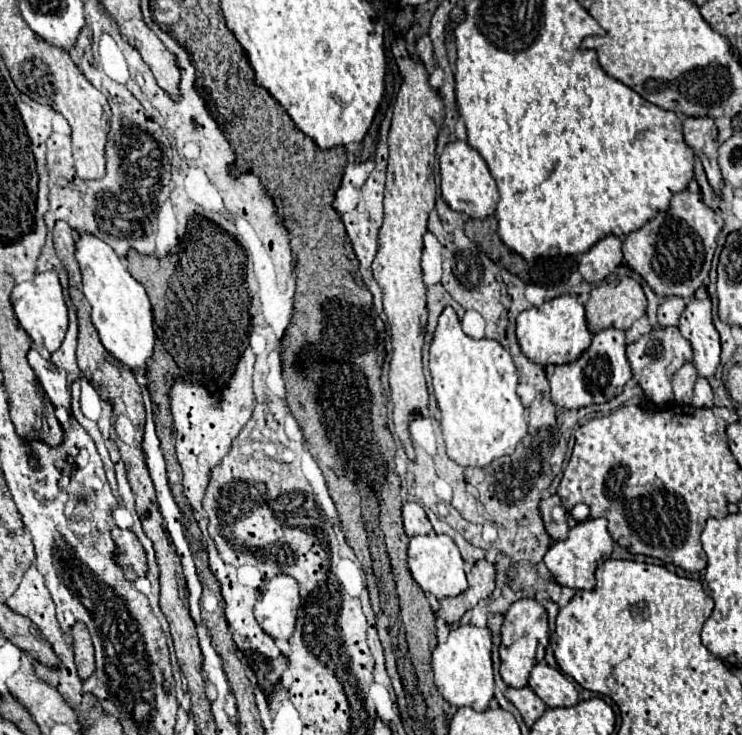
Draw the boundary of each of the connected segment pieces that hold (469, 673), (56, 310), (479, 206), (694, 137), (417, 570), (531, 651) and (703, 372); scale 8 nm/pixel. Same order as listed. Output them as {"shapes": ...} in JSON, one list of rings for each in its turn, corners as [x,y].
{"shapes":[[[[458,625],[450,631],[444,643],[438,643],[432,651],[434,683],[440,695],[454,707],[472,707],[474,711],[486,711],[494,697],[494,673],[492,673],[492,635],[490,629],[474,625]]],[[[54,271],[36,273],[34,279],[18,283],[14,287],[10,301],[12,301],[12,309],[14,309],[16,319],[20,321],[22,329],[32,337],[32,341],[36,345],[44,345],[50,353],[54,353],[62,345],[64,335],[66,335],[66,325],[68,325],[68,311],[64,305],[58,275]]],[[[452,141],[440,155],[440,191],[452,211],[466,213],[472,219],[484,219],[494,213],[498,203],[498,187],[492,179],[486,161],[466,141]]],[[[686,117],[682,123],[682,131],[684,131],[686,145],[694,151],[696,157],[700,157],[710,185],[714,187],[714,191],[718,191],[722,185],[722,175],[716,163],[718,129],[716,129],[714,119],[712,117]]],[[[418,535],[410,539],[408,547],[408,567],[412,571],[414,581],[422,587],[422,591],[432,593],[436,599],[456,597],[468,589],[468,581],[464,575],[464,561],[456,547],[456,543],[448,535]]],[[[520,599],[510,605],[508,613],[504,615],[504,623],[500,629],[500,675],[506,685],[510,687],[524,687],[528,683],[532,667],[544,659],[544,649],[548,647],[548,617],[546,609],[534,599]]],[[[690,299],[680,317],[678,329],[692,343],[698,375],[712,379],[720,363],[720,335],[712,323],[710,299]]]]}

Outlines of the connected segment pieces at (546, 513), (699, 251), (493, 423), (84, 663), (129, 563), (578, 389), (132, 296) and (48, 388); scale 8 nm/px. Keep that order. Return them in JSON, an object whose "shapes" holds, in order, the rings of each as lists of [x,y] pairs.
{"shapes":[[[[550,495],[548,499],[544,499],[540,503],[540,517],[542,517],[546,533],[550,535],[552,541],[566,539],[566,533],[570,529],[568,527],[568,513],[566,513],[566,509],[562,509],[558,495]]],[[[688,189],[676,193],[666,213],[658,213],[642,229],[626,235],[622,241],[624,263],[636,271],[658,297],[694,297],[696,289],[708,281],[712,255],[716,251],[716,239],[722,231],[724,221],[704,205],[702,195],[690,193]]],[[[446,307],[438,317],[438,327],[430,343],[428,367],[432,375],[434,395],[440,409],[440,423],[442,423],[448,457],[462,467],[484,467],[496,457],[514,453],[518,441],[528,431],[528,421],[526,421],[526,409],[522,407],[520,397],[516,395],[518,369],[506,349],[496,339],[468,337],[460,327],[456,311],[452,307]]],[[[76,621],[72,625],[72,639],[74,639],[74,661],[78,667],[78,675],[88,679],[94,673],[94,647],[90,641],[90,633],[84,623]]],[[[112,529],[112,539],[116,543],[116,563],[118,567],[126,571],[134,571],[138,577],[146,575],[146,553],[142,545],[138,543],[136,535],[128,529]]],[[[604,329],[592,337],[592,345],[574,361],[554,367],[550,375],[552,403],[564,409],[580,409],[594,403],[606,403],[618,397],[632,377],[626,357],[626,333],[620,329]]],[[[82,233],[74,245],[76,261],[80,263],[82,273],[82,293],[92,305],[92,323],[102,345],[130,369],[138,367],[142,373],[146,373],[146,361],[152,355],[156,335],[152,327],[152,309],[144,287],[128,273],[124,261],[102,239],[94,237],[92,233]]],[[[34,347],[28,351],[26,357],[42,391],[52,401],[52,405],[66,407],[70,411],[70,385],[66,381],[66,373],[62,373],[62,369],[58,369],[54,363],[42,359]]]]}

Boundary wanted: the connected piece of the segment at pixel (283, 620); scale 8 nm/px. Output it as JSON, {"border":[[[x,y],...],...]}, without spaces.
{"border":[[[276,575],[256,603],[256,619],[270,637],[288,639],[294,633],[301,602],[296,579],[288,575]]]}

